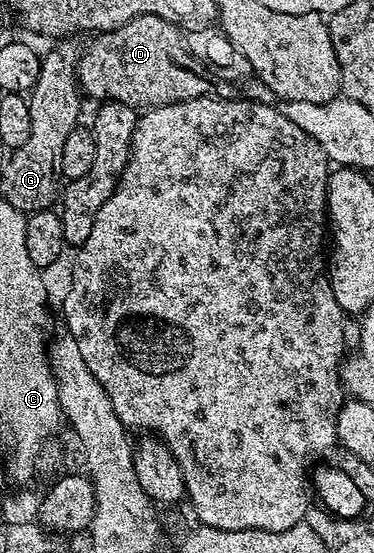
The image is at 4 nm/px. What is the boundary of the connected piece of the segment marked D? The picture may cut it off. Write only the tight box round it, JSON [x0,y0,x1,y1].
[78,16,211,112]

